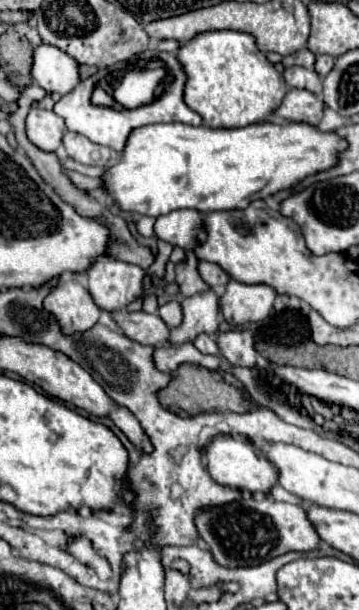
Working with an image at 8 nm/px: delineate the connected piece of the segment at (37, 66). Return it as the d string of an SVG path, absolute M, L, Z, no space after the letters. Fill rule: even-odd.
M38 44L32 52L30 76L46 92L66 94L80 82L78 62L52 44Z

